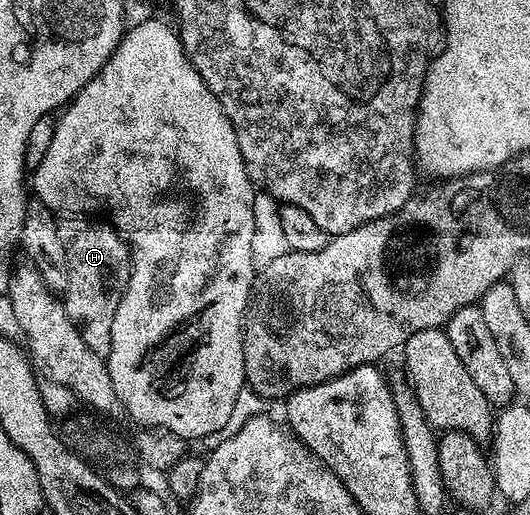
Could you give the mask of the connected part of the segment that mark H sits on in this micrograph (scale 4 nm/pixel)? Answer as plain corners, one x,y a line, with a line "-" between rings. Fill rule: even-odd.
78,215
63,216
58,223
60,239
64,243
70,268
70,282
64,294
64,304
68,311
68,319
72,319
76,331
80,331
80,339
84,339
85,345
92,352
106,359
112,351
112,319
116,319
116,307
120,307
120,299
128,287
130,278
130,249
113,224
105,220
89,221
86,217
74,216

